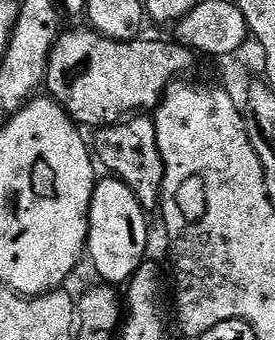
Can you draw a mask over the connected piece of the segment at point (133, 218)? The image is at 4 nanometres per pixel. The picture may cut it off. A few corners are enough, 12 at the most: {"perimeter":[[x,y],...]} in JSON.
{"perimeter":[[105,176],[89,205],[86,253],[124,285],[146,257],[148,215]]}

